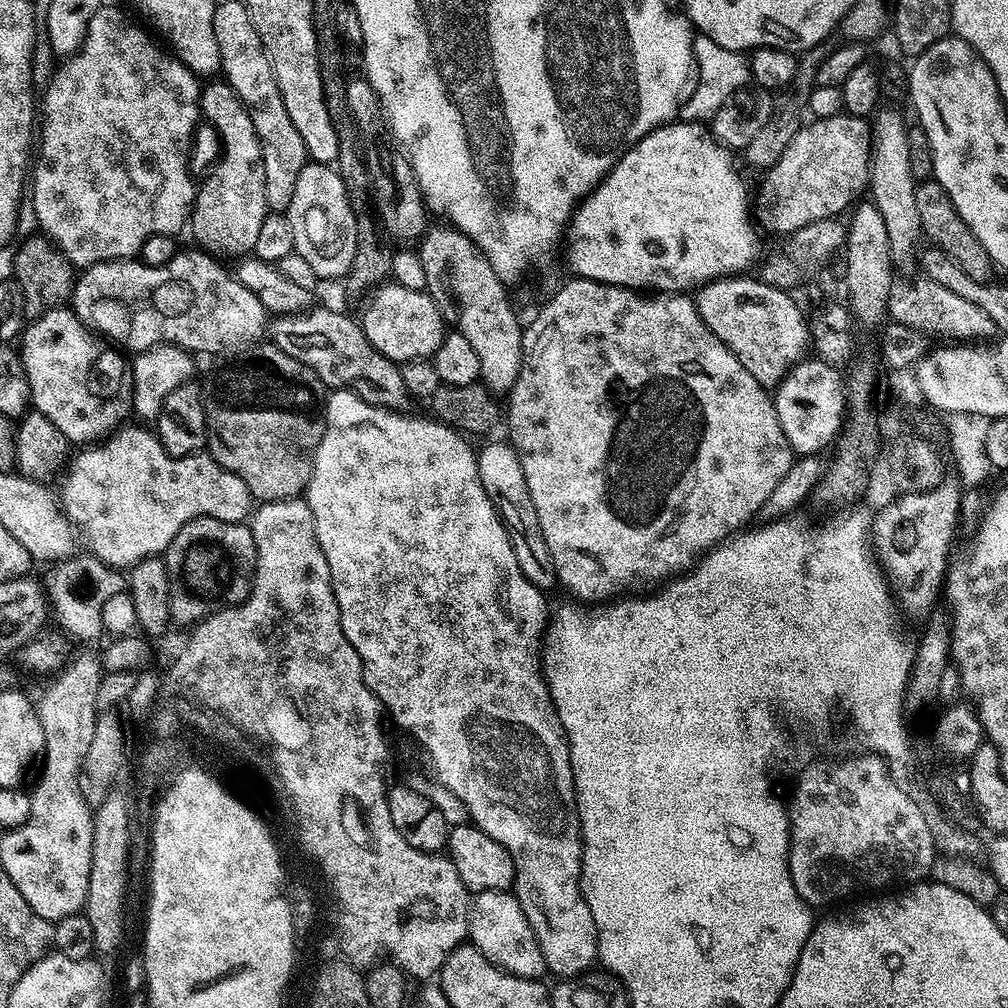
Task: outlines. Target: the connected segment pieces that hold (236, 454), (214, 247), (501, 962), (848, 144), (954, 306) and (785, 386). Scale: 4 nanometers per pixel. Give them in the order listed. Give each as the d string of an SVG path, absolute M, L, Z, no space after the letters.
M253 346L237 355L229 362L225 368L217 370L213 376L208 376L202 383L202 395L204 398L204 417L208 423L208 439L206 441L207 451L212 459L226 470L230 470L230 474L234 474L238 478L242 478L242 482L246 482L246 490L250 490L253 501L267 502L270 500L290 500L299 497L305 491L312 477L312 458L316 447L322 442L324 437L324 406L326 403L326 389L324 383L320 381L314 374L314 370L310 370L310 366L306 366L302 362L298 362L298 358L290 358L290 354L286 354L281 348L275 346Z
M220 78L208 83L200 90L200 115L205 121L209 120L213 130L220 135L224 153L216 169L205 178L204 185L201 183L197 187L196 198L192 201L190 229L203 251L220 258L240 258L252 252L262 218L269 213L262 146L258 142L258 130L254 130L254 122L250 122L250 114L236 91Z
M512 892L475 893L470 904L468 931L471 943L501 971L527 980L545 975L544 954L540 943Z
M841 114L831 116L825 120L819 118L813 119L811 122L805 123L804 127L798 130L798 134L794 134L794 138L790 142L790 146L786 146L786 150L782 150L782 158L778 158L778 162L767 169L766 176L768 181L765 182L764 188L768 191L768 216L776 223L776 228L783 234L791 234L796 232L800 227L810 226L812 222L817 222L819 219L830 218L847 213L861 199L860 194L869 187L868 175L872 169L872 128L869 121L863 116L849 116Z
M920 280L907 290L900 289L893 293L889 300L889 317L908 327L909 331L925 334L936 334L942 338L954 338L956 342L972 342L975 340L988 340L997 335L994 322L987 317L987 313L978 306L971 305L958 294L943 289L936 282Z
M805 358L795 364L774 389L776 413L793 453L801 457L816 456L831 445L846 420L846 380L841 369L819 358Z

